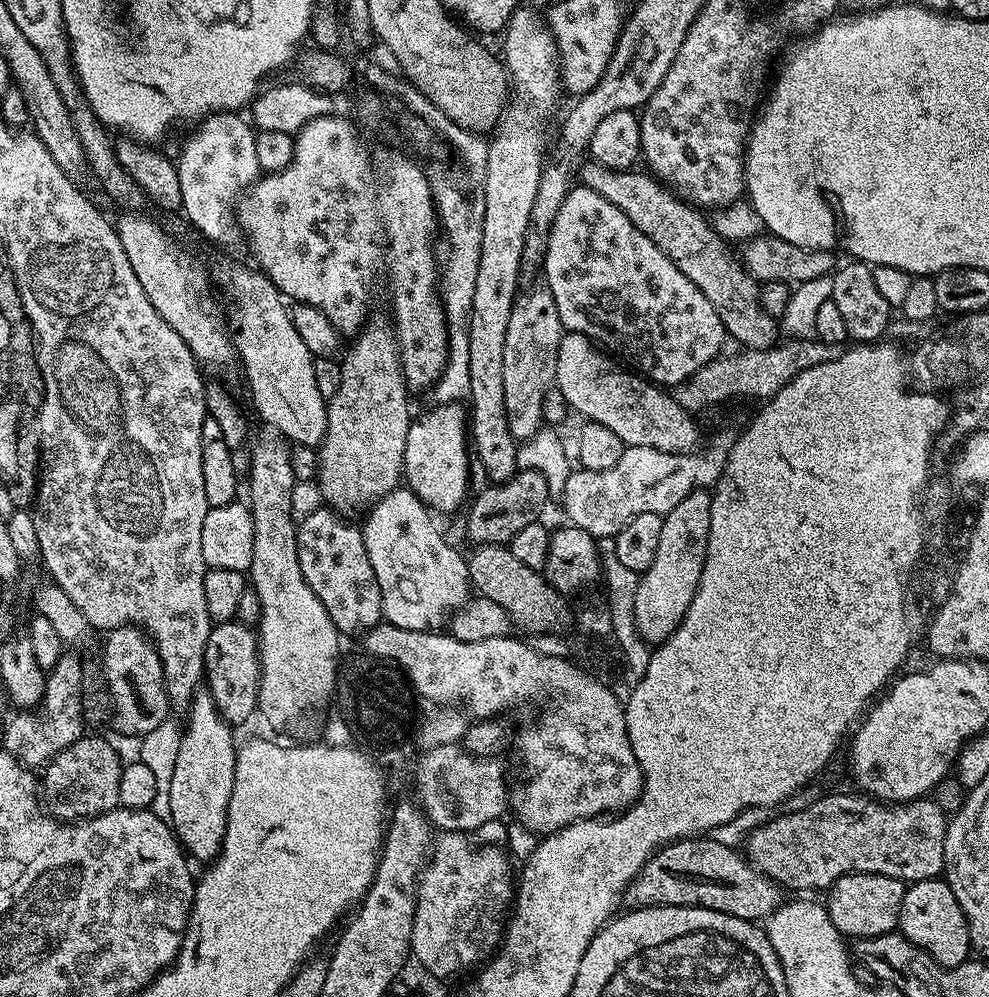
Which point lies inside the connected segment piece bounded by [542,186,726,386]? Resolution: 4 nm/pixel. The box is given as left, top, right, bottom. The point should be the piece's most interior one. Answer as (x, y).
(610, 283)

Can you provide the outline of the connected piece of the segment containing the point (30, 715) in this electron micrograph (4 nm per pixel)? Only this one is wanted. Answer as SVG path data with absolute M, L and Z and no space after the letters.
M65 654L47 673L44 698L39 708L17 711L16 717L5 726L3 751L33 770L47 765L60 751L85 735L83 700L84 664L78 657Z

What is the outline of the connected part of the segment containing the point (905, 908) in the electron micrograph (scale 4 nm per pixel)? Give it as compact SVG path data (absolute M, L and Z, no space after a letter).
M943 878L914 880L905 887L898 931L911 944L929 952L934 962L938 962L944 968L958 967L962 962L969 960L972 952L966 914L962 914L962 906L958 906L954 890L950 890Z

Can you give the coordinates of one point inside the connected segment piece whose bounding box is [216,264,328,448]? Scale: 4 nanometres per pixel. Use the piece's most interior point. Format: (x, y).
(281, 373)

